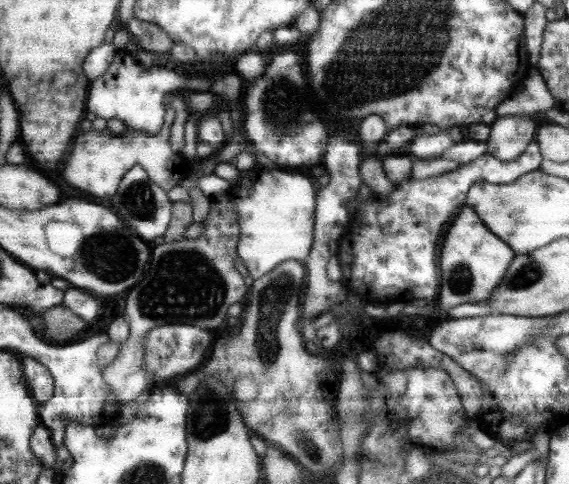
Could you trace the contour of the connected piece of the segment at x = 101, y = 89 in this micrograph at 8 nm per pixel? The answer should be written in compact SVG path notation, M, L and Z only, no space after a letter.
M129 48L118 49L114 61L102 77L91 83L88 94L88 111L102 119L119 119L128 128L144 131L148 135L156 135L164 123L165 105L163 99L168 92L188 87L195 91L210 89L210 81L202 76L186 77L178 74L178 70L160 68L152 65L146 69L138 63L136 57L130 55Z

